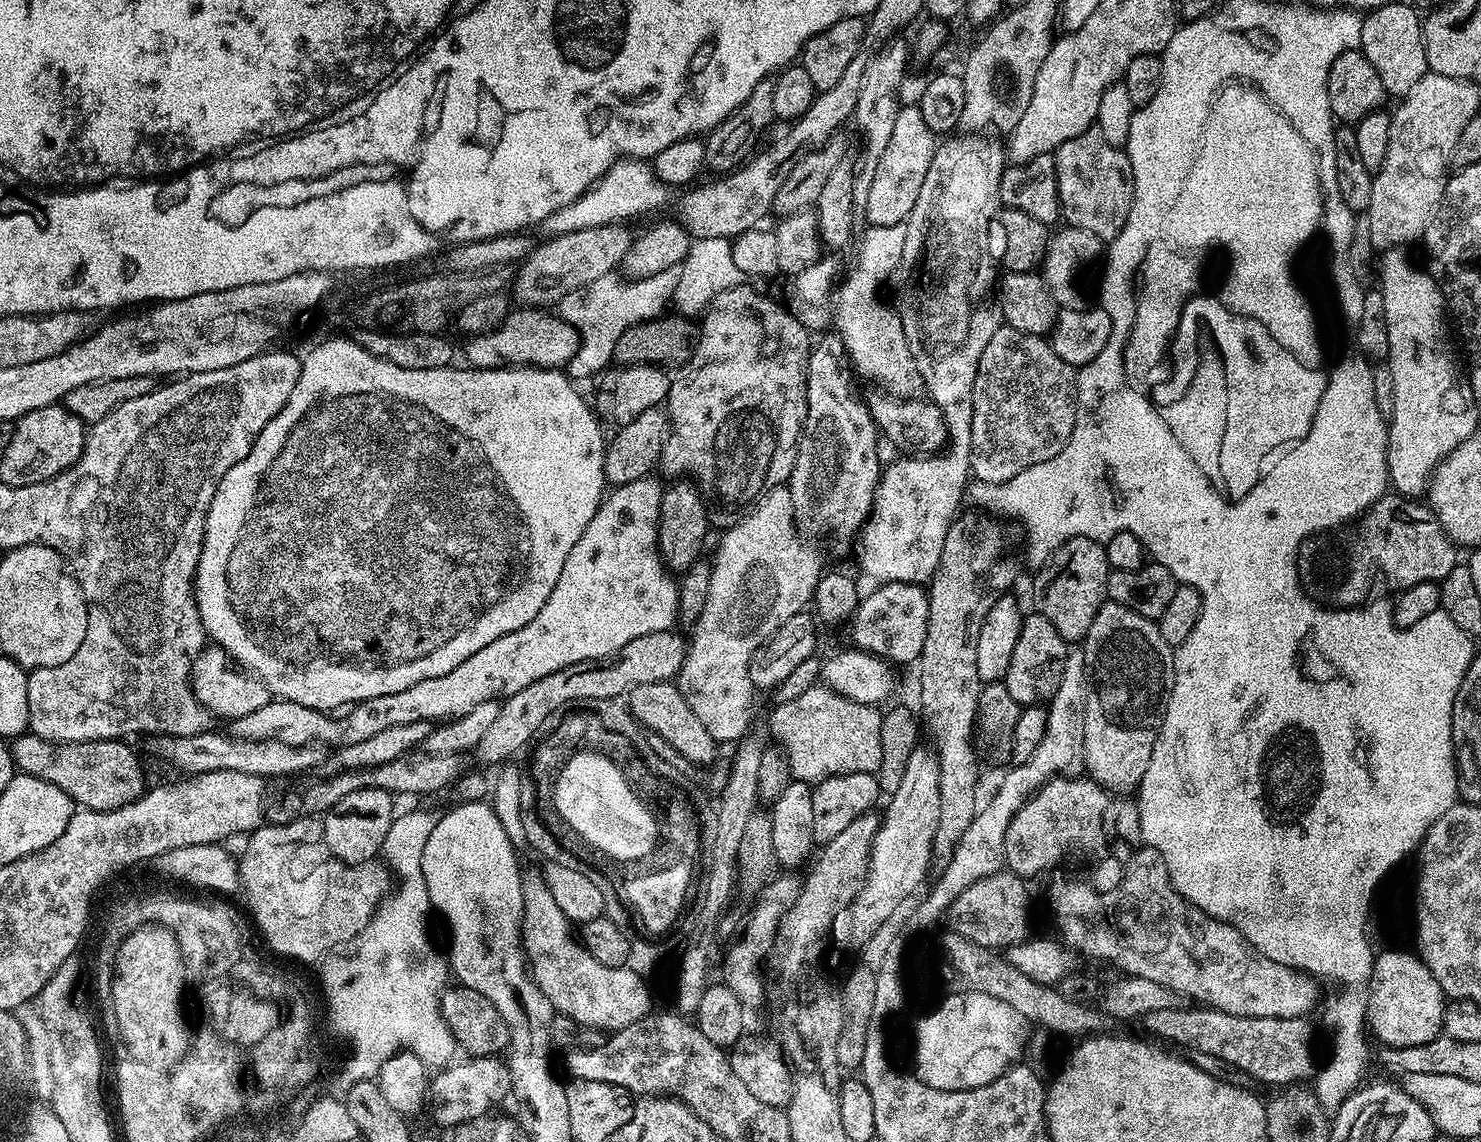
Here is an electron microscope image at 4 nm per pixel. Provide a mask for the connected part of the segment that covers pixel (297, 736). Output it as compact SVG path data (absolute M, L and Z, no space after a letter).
M652 476L638 478L638 482L615 485L600 501L600 509L596 511L594 518L590 518L590 526L586 526L586 530L582 530L582 538L578 538L578 542L574 542L574 550L570 550L569 556L566 557L566 566L562 566L562 574L558 576L558 582L554 584L554 590L550 592L550 598L546 600L546 606L542 606L542 610L538 610L538 614L534 618L530 618L530 622L526 622L526 626L522 626L522 630L514 630L502 638L494 638L494 642L490 642L490 646L482 646L482 650L478 650L478 654L466 658L466 662L462 662L462 666L454 666L454 670L450 670L450 674L442 674L442 678L426 678L426 682L414 682L414 686L410 686L410 690L398 690L398 694L382 694L382 698L366 698L361 700L359 704L351 705L343 714L329 714L327 711L318 708L302 706L298 702L272 698L268 701L268 704L259 707L258 710L246 715L246 717L231 721L231 735L244 740L272 739L274 742L288 743L294 747L305 747L308 744L323 746L336 744L335 746L343 746L354 742L366 742L366 738L379 734L381 730L390 730L390 726L406 726L409 722L422 722L423 720L429 722L454 720L457 716L474 710L474 706L478 706L482 702L500 700L501 698L518 694L518 690L526 690L526 686L530 686L530 682L538 682L542 678L546 678L546 674L554 674L554 670L562 670L566 666L574 666L583 660L606 658L610 654L622 650L622 646L626 646L626 642L634 642L634 638L642 638L642 634L658 634L659 632L675 629L680 615L678 580L673 573L668 571L667 564L664 563L663 558L660 556L660 507L662 506L663 493L662 484L659 484L656 478Z

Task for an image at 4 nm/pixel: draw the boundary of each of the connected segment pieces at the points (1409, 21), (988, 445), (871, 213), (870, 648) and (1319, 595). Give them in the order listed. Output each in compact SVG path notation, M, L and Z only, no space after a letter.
M1389 2L1389 4L1381 8L1371 9L1364 16L1362 22L1362 38L1360 39L1359 51L1364 53L1364 57L1368 59L1370 66L1374 66L1378 78L1382 78L1382 86L1389 97L1402 98L1406 94L1410 94L1410 90L1418 82L1418 78L1422 78L1429 71L1426 62L1422 16L1411 3L1408 4Z
M1002 326L986 342L972 395L972 471L982 484L1004 484L1020 477L1022 470L1054 458L1066 446L1076 421L1077 369L1058 356L1043 336L1022 334L1022 330Z
M901 107L894 122L890 146L886 146L886 151L882 153L882 162L878 162L878 171L870 185L870 198L866 198L866 206L862 210L863 215L868 215L867 223L871 227L894 226L907 221L918 202L922 181L926 179L926 170L930 170L930 162L936 153L937 143L937 133L932 132L930 126L926 126L919 107Z
M884 582L861 599L856 612L850 617L852 624L851 643L862 652L870 652L893 665L915 665L922 654L922 646L926 642L930 606L928 593L919 584L906 582Z
M1386 494L1369 506L1356 526L1353 536L1337 542L1336 560L1328 552L1320 556L1318 549L1309 546L1301 547L1298 557L1301 577L1312 583L1315 599L1333 608L1355 608L1365 603L1370 596L1372 579L1379 572L1388 576L1390 587L1403 590L1418 582L1442 582L1458 563L1457 545L1445 534L1427 503Z

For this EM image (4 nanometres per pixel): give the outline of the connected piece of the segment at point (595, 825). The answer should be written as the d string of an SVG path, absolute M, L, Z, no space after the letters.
M582 755L573 760L568 771L557 777L557 789L553 793L553 804L558 814L568 823L587 844L605 851L610 857L618 860L640 859L652 847L653 841L653 809L640 801L640 796L628 785L624 777L625 769L610 758Z

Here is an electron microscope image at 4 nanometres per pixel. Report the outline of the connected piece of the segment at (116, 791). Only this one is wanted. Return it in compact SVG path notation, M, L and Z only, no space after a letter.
M31 732L17 736L11 743L12 760L23 774L42 778L58 786L83 809L109 812L139 800L145 793L144 774L137 756L125 741L42 739Z

